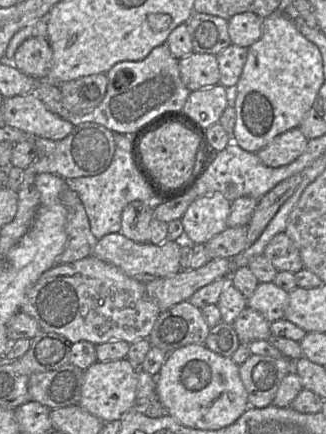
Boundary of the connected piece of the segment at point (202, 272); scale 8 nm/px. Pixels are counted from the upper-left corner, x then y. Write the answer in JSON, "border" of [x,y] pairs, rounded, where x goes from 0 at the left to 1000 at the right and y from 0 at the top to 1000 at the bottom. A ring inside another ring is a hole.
{"border":[[[650,594],[601,620],[558,620],[543,631],[445,652],[448,673],[494,719],[580,691],[613,664],[715,629],[702,594]]]}

